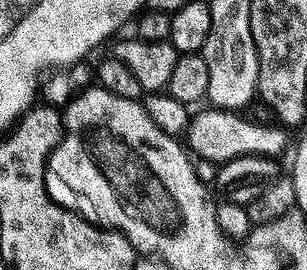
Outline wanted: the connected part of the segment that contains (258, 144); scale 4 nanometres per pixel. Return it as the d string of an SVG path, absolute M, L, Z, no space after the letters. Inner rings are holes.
M206 110L192 118L185 134L186 146L196 160L204 159L207 163L224 165L235 159L256 156L270 161L277 158L287 147L288 132L282 126L262 127L259 123L250 123L249 120L243 119L247 117L234 111Z

